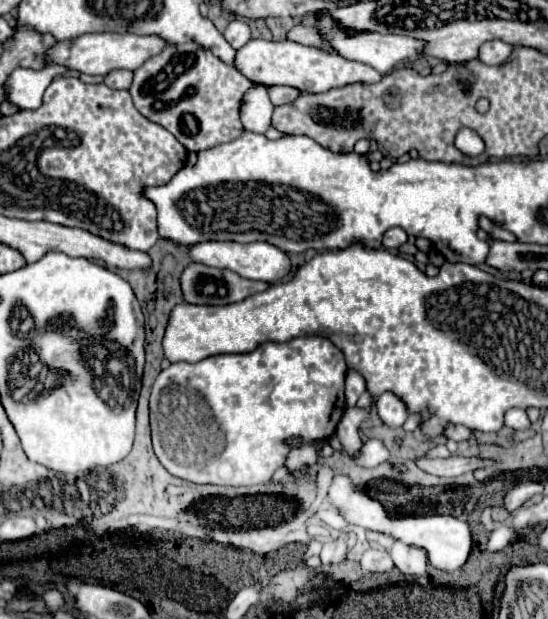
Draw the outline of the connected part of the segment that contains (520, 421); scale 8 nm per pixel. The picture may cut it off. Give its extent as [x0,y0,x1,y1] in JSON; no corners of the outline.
[505,408,531,430]

